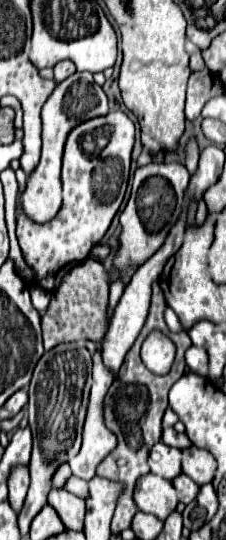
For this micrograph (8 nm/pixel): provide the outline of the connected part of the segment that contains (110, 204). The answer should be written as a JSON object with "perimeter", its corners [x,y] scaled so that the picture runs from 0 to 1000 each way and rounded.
{"perimeter":[[[527,204],[376,222],[305,244],[270,311],[270,389],[226,411],[190,415],[190,441],[84,441],[111,485],[155,500],[155,522],[190,537],[243,541],[261,530],[252,507],[367,485],[491,419],[562,352],[588,267],[597,230]]]}

